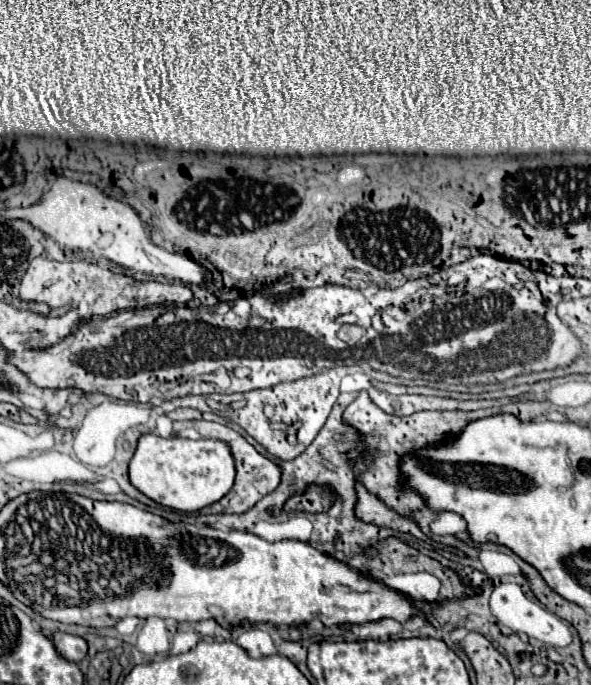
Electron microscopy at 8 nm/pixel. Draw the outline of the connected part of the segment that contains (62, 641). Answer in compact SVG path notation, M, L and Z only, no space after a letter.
M54 633L54 647L64 659L74 663L80 663L88 653L86 639L70 635L70 633Z

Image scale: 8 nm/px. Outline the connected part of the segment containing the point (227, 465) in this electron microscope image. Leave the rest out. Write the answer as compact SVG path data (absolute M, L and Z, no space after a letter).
M146 433L138 439L136 453L130 461L130 483L152 501L174 511L196 513L220 501L234 485L236 465L228 443L220 439L182 439L158 437Z

